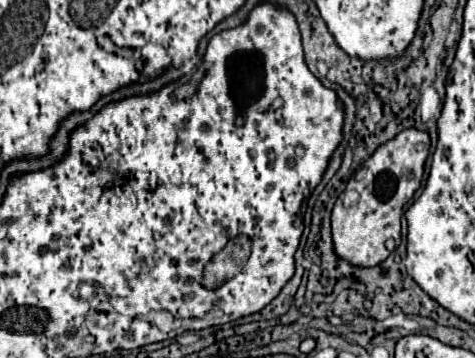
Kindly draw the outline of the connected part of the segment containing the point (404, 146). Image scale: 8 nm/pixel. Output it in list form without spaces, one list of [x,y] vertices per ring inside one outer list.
[[[415,127],[403,129],[391,141],[377,147],[377,151],[351,177],[347,187],[359,193],[359,203],[353,207],[345,207],[339,201],[335,203],[331,215],[333,243],[341,259],[359,267],[379,265],[389,257],[389,249],[385,247],[387,237],[392,237],[397,245],[400,244],[403,205],[413,197],[413,193],[421,185],[425,161],[429,157],[429,147],[431,139],[427,131]]]

